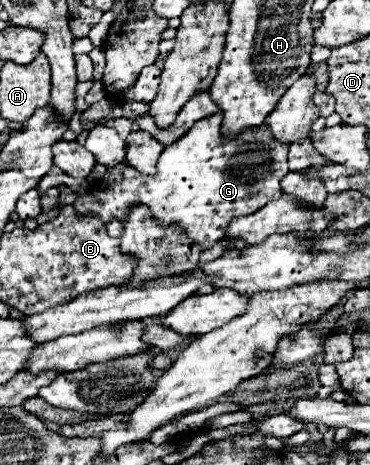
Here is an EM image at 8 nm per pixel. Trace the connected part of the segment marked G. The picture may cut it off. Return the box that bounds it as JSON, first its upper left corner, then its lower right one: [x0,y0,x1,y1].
[74,113,288,249]

